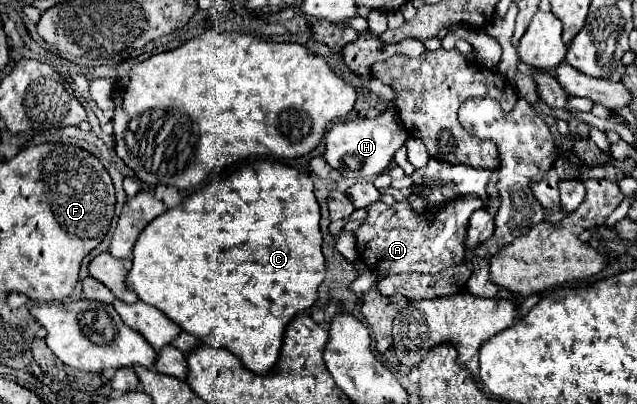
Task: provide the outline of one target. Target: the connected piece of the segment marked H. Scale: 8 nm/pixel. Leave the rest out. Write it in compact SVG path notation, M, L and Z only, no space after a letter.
M395 110L383 112L375 120L361 118L361 120L335 122L325 136L325 160L327 164L331 164L331 168L339 170L343 178L367 180L391 168L393 154L403 146L405 140L407 140L407 132Z

